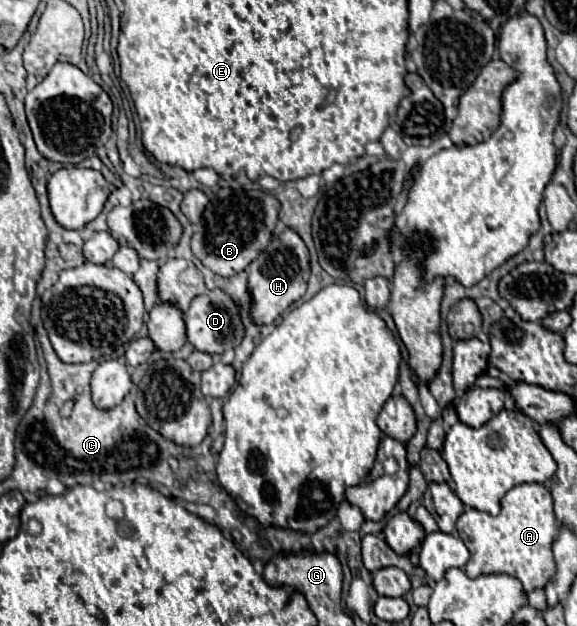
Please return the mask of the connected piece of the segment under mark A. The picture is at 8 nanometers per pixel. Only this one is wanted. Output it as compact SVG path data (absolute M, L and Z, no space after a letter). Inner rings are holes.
M521 484L509 490L501 500L501 512L497 516L465 508L457 520L457 532L471 554L465 566L469 578L481 574L509 574L521 580L523 592L529 594L543 588L553 576L551 544L553 534L557 534L557 518L553 514L551 492L543 484Z

